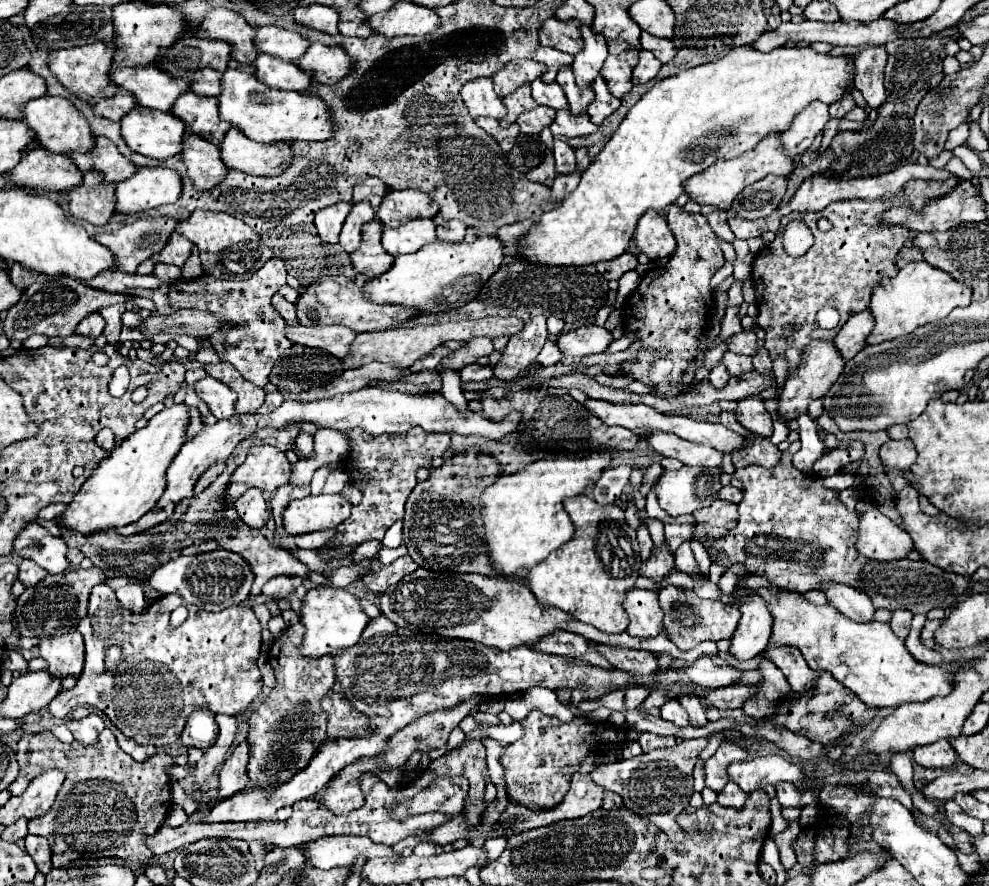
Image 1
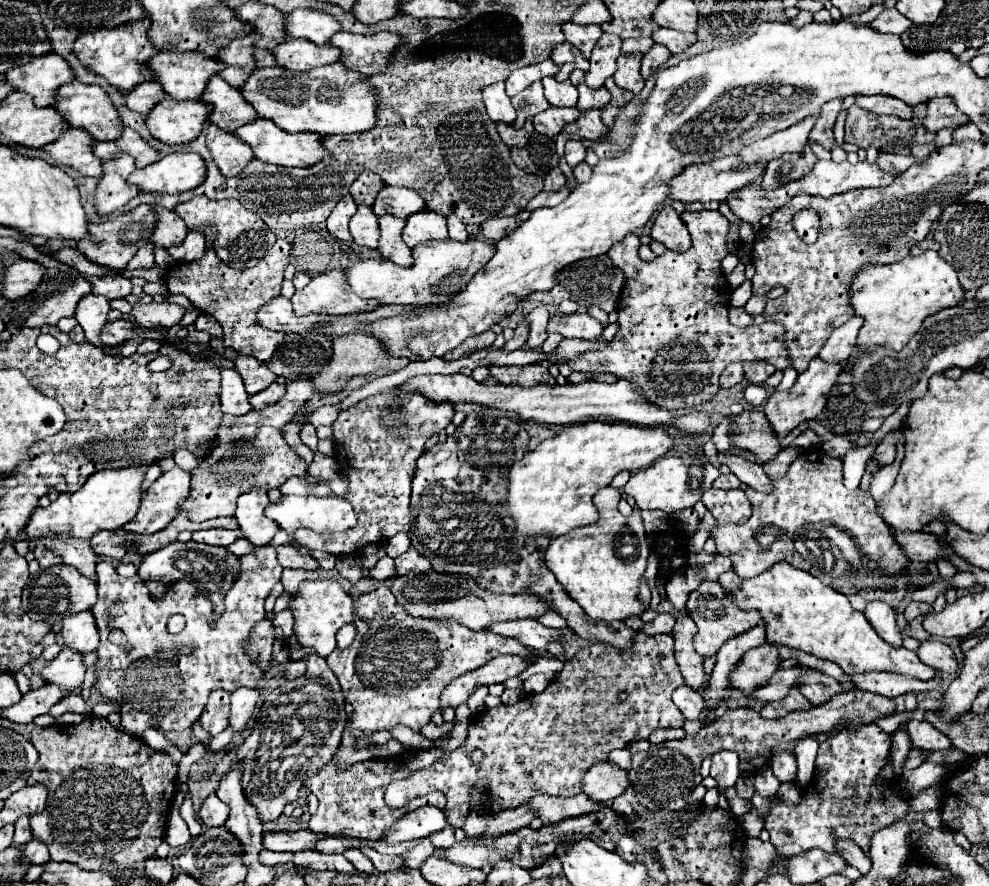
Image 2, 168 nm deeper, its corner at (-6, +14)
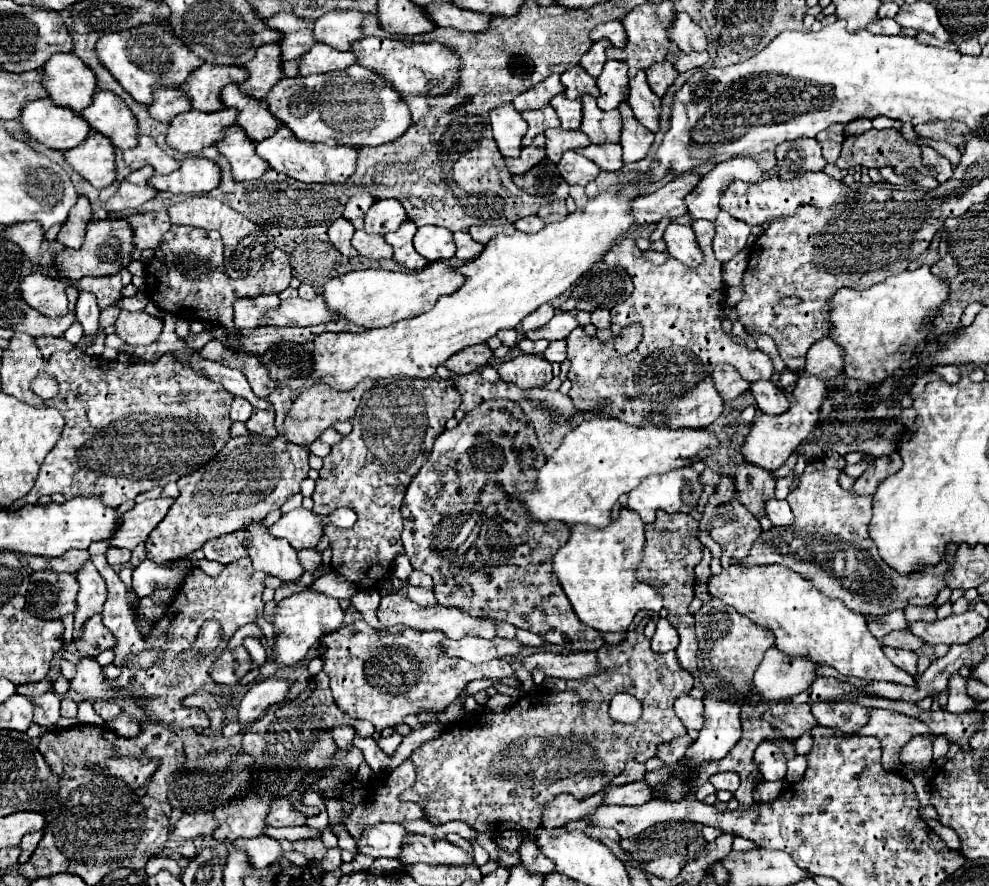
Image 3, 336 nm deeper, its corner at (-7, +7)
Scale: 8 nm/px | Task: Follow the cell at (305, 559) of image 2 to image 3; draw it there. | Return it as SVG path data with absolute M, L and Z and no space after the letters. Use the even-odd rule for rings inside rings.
M304 549L304 551L298 551L298 561L304 565L304 569L314 573L314 569L320 565L320 555L314 549Z

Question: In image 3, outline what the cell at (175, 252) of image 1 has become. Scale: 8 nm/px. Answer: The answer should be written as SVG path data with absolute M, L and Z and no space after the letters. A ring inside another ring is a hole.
M148 211L148 213L136 213L136 215L128 215L126 219L130 219L130 225L134 229L134 245L142 251L142 249L156 249L162 243L164 233L172 227L172 221L168 217L166 211Z

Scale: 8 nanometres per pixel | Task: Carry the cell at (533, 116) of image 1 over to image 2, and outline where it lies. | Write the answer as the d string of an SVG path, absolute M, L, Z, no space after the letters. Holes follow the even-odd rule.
M549 108L543 114L537 114L533 118L535 130L543 136L555 138L561 134L561 130L565 128L565 124L575 122L579 118L579 110L577 108Z

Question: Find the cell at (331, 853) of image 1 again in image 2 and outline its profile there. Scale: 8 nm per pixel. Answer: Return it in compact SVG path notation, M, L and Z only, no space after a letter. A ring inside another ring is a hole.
M269 832L263 836L263 848L273 852L297 852L303 848L313 850L317 836L311 832Z

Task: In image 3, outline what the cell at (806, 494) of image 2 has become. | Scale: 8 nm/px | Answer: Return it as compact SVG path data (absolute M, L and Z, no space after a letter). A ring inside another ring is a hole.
M810 461L800 477L798 487L786 497L794 513L794 523L762 531L760 537L754 541L748 557L732 559L732 565L752 567L752 565L780 563L796 571L804 579L812 581L824 595L842 599L850 609L862 615L884 615L894 609L904 609L908 605L920 605L920 607L930 605L938 597L938 593L946 587L944 573L948 571L948 565L942 561L934 567L920 565L920 569L910 575L900 575L892 567L888 567L878 555L878 549L866 531L866 521L870 521L872 517L872 495L856 495L852 491L842 489L838 483L838 475L840 469L826 467L824 461Z

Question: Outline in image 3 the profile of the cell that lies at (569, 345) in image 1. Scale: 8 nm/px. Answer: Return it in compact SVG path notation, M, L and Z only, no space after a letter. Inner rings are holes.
M558 313L542 329L530 331L528 333L528 339L532 339L532 341L538 341L538 339L546 339L546 341L566 339L572 333L572 329L576 329L576 327L580 327L580 323L576 321L574 315L570 315L570 313Z

